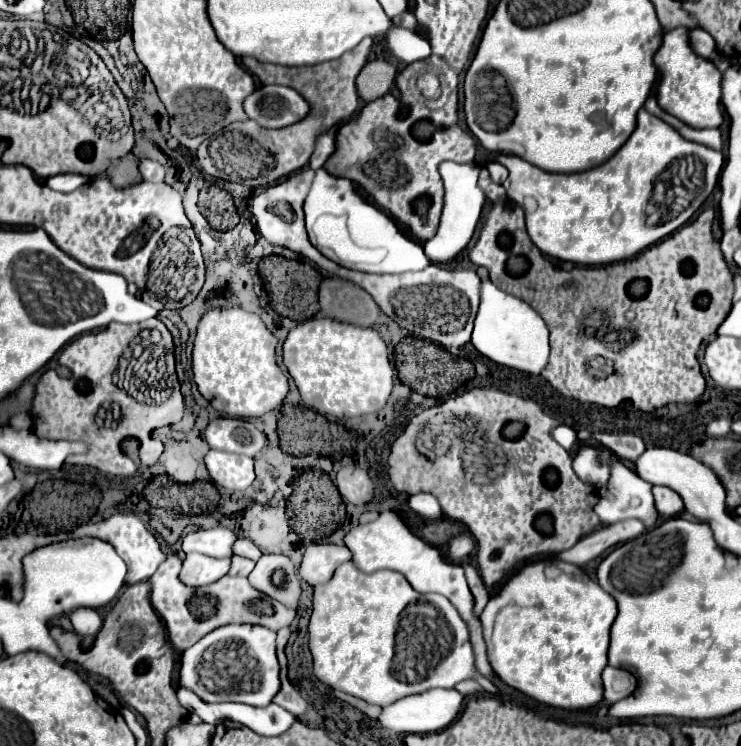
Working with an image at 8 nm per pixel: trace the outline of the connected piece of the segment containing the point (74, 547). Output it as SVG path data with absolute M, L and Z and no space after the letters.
M94 537L68 539L34 549L24 557L24 609L52 609L52 613L66 613L78 607L108 605L124 585L126 563L110 543Z

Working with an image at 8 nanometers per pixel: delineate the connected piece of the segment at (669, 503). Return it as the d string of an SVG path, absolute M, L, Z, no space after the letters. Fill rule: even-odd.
M654 485L652 487L652 493L654 493L654 501L656 501L656 509L660 511L660 515L664 519L672 519L674 515L678 515L680 511L684 511L684 505L682 505L682 499L676 491L664 487L664 485Z

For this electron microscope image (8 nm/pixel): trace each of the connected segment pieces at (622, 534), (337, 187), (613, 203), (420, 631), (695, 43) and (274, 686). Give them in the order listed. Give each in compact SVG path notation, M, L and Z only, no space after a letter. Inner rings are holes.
M636 519L620 521L616 525L606 525L606 527L600 527L598 531L594 531L592 535L580 539L572 549L558 553L556 559L582 567L582 565L594 561L598 555L606 553L608 549L618 547L624 541L632 541L632 539L640 537L644 531L646 531L644 523L636 521Z
M336 127L324 131L316 141L316 151L310 159L310 167L318 169L304 201L306 231L310 243L330 261L346 269L356 269L364 273L406 273L428 267L430 261L422 245L404 237L384 211L366 203L354 191L352 181L344 177L334 177L324 169L320 169L326 157L330 157L334 151L334 139L336 139Z
M640 109L636 117L636 129L630 135L630 139L618 149L618 153L594 169L564 175L564 173L542 171L516 155L500 153L498 161L506 165L506 169L510 171L510 177L506 179L503 186L507 196L524 209L526 229L532 243L548 257L572 261L578 265L608 265L608 263L624 261L638 255L646 247L654 245L662 237L674 233L706 201L722 169L720 151L714 151L700 143L686 141L674 127L650 115L646 109ZM688 155L694 155L692 159L700 167L698 169L700 179L694 179L696 177L694 173L686 177L688 187L684 185L684 181L680 181L676 187L672 185L672 189L664 189L662 193L656 195L656 183L660 179L668 179L666 167L674 159L678 163L680 161L684 163ZM526 199L534 199L534 207L530 207ZM646 215L650 223L658 223L658 225L648 225Z
M346 561L336 569L332 579L314 585L312 615L308 625L310 653L314 659L314 675L336 691L344 691L366 703L386 707L402 697L422 693L434 687L454 687L464 679L476 679L488 693L498 695L498 687L484 679L474 667L474 651L468 639L468 627L450 601L442 595L422 595L412 589L404 575L396 571L364 573Z
M692 29L692 31L690 31L690 41L692 41L692 49L694 49L700 57L714 59L714 55L716 55L716 45L714 45L714 39L710 37L708 31L704 31L704 29Z
M222 625L214 633L202 639L202 651L218 647L226 649L226 657L220 657L220 667L208 667L200 675L200 665L190 663L190 649L182 653L180 659L180 685L192 689L202 701L220 703L220 701L236 701L254 707L270 705L274 695L280 689L278 679L278 659L276 659L276 633L262 625Z

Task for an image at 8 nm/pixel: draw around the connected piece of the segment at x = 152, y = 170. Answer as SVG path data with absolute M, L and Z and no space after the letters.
M140 159L139 171L142 173L142 177L148 181L162 181L164 179L164 167L152 159Z

